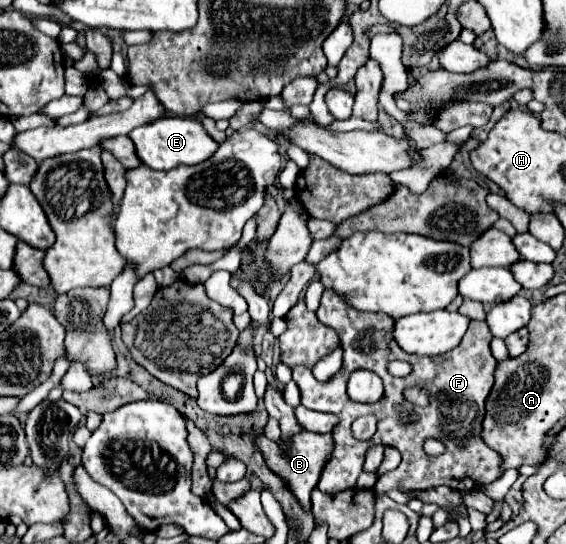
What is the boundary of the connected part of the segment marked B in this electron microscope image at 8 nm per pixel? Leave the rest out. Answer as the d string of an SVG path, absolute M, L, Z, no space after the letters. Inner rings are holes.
M301 431L301 433L293 435L287 443L285 443L285 439L281 439L281 445L277 445L269 437L265 437L265 433L253 435L251 439L253 439L255 447L261 451L267 467L285 481L285 485L289 487L289 491L295 495L297 503L305 511L309 511L311 509L311 491L317 485L321 469L323 469L323 465L327 461L327 455L333 449L331 435L317 435L317 433L311 433L311 431L305 431L305 433Z

